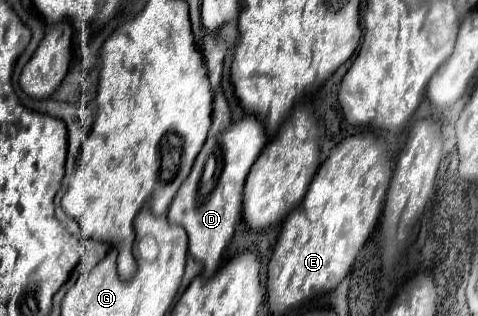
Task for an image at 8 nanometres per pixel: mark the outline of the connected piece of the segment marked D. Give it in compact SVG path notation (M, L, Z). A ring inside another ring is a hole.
M245 116L241 122L231 124L225 132L221 132L213 140L213 146L209 146L209 142L203 146L203 150L199 152L199 156L193 164L191 174L187 176L183 186L179 188L175 200L169 208L169 222L179 224L187 230L189 254L197 262L203 264L203 278L211 278L215 274L215 270L221 262L221 254L223 254L225 246L229 244L229 240L233 238L235 226L241 220L243 184L245 184L247 174L249 174L249 168L257 160L257 154L261 154L265 142L267 142L265 128L255 116ZM215 152L219 152L219 156L221 156L221 162L219 162L221 174L215 180L209 194L203 194L199 190L199 182L201 182L201 176L203 176L203 170L205 170L209 156L215 154Z

